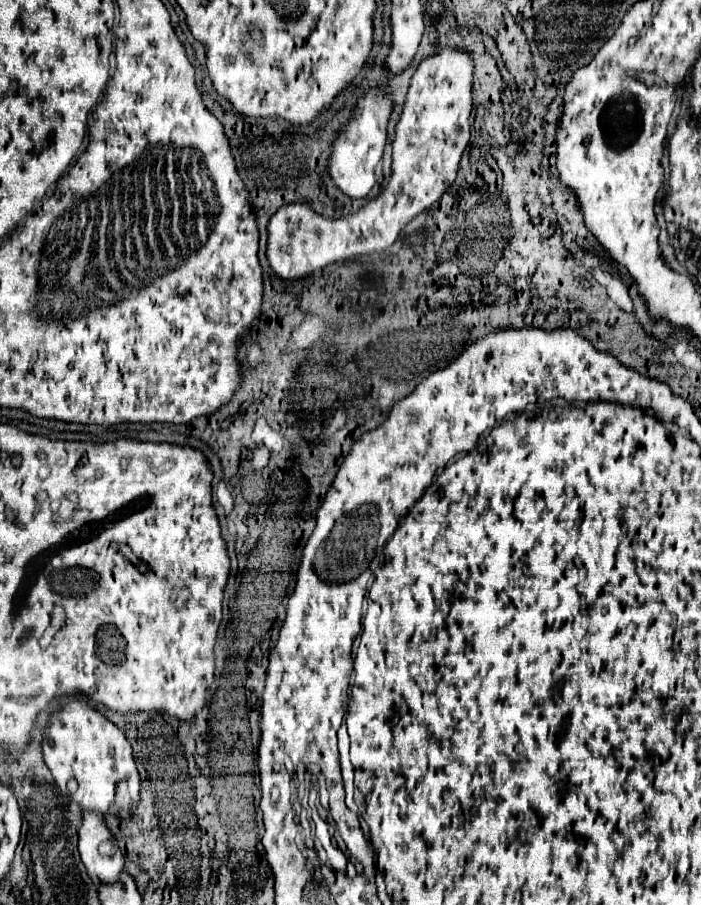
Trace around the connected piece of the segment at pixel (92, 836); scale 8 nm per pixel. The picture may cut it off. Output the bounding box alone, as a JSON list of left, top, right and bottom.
[78,814,124,886]

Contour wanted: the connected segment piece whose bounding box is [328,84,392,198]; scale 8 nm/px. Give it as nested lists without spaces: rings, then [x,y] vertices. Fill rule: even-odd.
[[[384,84],[368,90],[364,98],[358,100],[356,118],[346,126],[346,130],[342,130],[342,134],[334,142],[334,152],[328,162],[330,176],[334,184],[352,198],[368,198],[368,194],[376,186],[376,166],[382,160],[390,110],[392,110],[392,102],[384,94]]]

